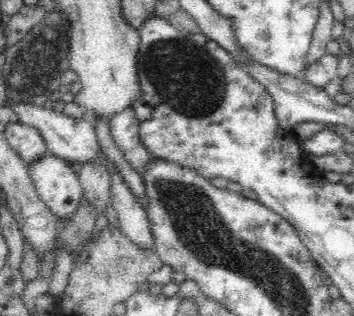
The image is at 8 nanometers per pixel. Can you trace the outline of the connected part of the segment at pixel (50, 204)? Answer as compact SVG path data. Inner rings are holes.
M46 152L28 165L28 175L41 201L59 222L67 223L84 195L78 176L70 164Z

